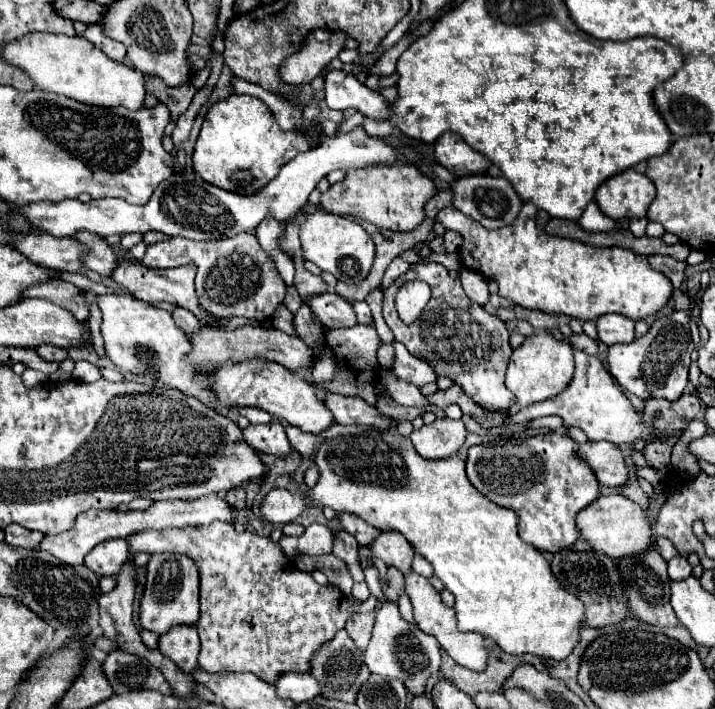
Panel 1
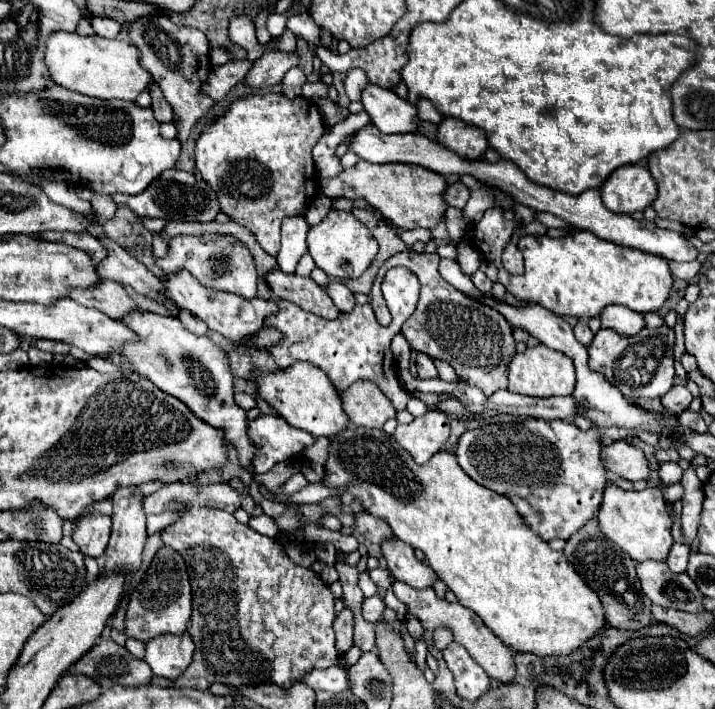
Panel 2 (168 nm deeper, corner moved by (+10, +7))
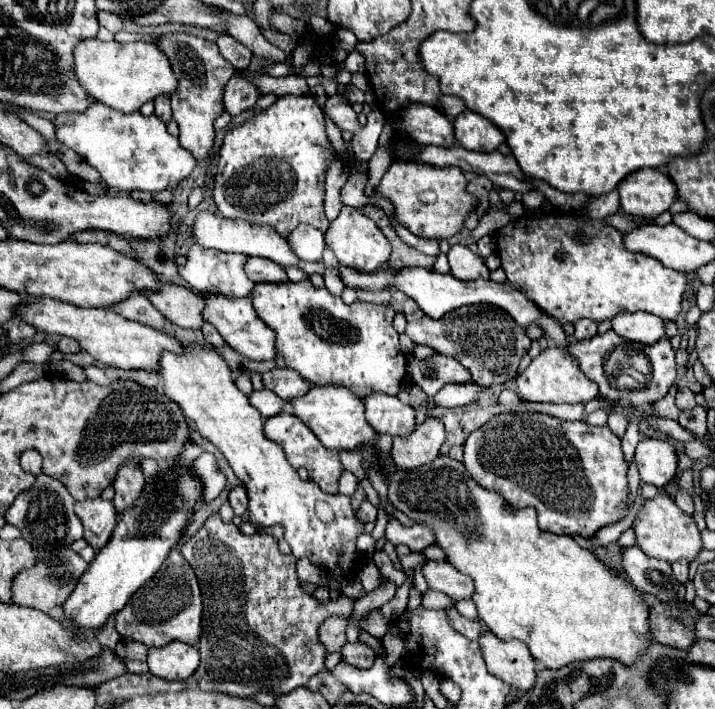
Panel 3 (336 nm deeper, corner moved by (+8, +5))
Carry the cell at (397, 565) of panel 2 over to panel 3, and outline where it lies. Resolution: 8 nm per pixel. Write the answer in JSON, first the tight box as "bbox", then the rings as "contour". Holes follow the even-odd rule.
{"bbox":[420,560,474,600],"contour":[[[428,560],[428,562],[424,562],[420,566],[420,570],[422,570],[422,576],[426,578],[428,590],[444,592],[452,600],[470,598],[472,592],[474,592],[472,580],[468,576],[460,574],[448,562],[432,562],[432,560]]]}

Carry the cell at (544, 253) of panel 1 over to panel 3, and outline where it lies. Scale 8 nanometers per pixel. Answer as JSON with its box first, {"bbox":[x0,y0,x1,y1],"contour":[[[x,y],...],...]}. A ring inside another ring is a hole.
{"bbox":[494,212,686,322],"contour":[[[560,212],[542,214],[536,220],[520,220],[506,226],[494,234],[496,254],[502,260],[502,268],[508,276],[508,282],[518,286],[534,304],[540,304],[544,312],[554,316],[560,322],[578,322],[580,318],[590,318],[594,322],[612,320],[620,310],[642,310],[650,312],[662,320],[674,320],[680,312],[682,294],[686,290],[686,276],[672,268],[666,268],[656,258],[646,254],[628,252],[622,246],[622,234],[608,226],[604,220],[580,222],[574,216]]]}

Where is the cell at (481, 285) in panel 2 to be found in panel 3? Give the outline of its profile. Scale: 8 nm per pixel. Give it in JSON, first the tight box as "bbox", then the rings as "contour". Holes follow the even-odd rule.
{"bbox":[448,244,490,280],"contour":[[[454,244],[450,248],[448,262],[450,262],[452,276],[458,280],[478,280],[478,278],[488,280],[490,276],[490,270],[486,268],[484,260],[462,244]]]}

